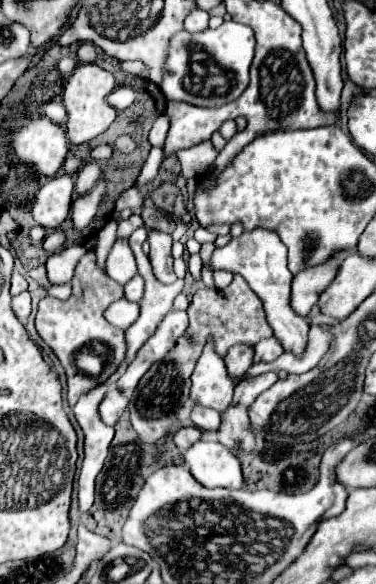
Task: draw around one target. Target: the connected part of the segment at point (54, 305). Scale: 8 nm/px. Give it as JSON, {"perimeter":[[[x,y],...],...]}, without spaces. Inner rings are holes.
{"perimeter":[[[88,251],[80,263],[76,265],[76,277],[72,277],[72,297],[66,301],[58,301],[54,297],[44,297],[38,305],[38,313],[36,313],[36,331],[38,335],[44,339],[44,343],[54,351],[54,355],[60,359],[64,371],[66,371],[66,379],[68,379],[68,403],[70,407],[76,405],[78,397],[86,391],[92,389],[96,385],[100,385],[102,381],[106,381],[116,367],[122,363],[124,359],[124,331],[112,327],[106,319],[104,319],[104,309],[112,303],[124,297],[122,285],[108,279],[108,275],[104,273],[104,269],[96,263],[96,253]],[[92,343],[100,343],[104,347],[110,349],[110,363],[106,363],[102,367],[100,375],[88,375],[84,371],[80,371],[76,367],[76,353],[82,349],[92,347]]]}

